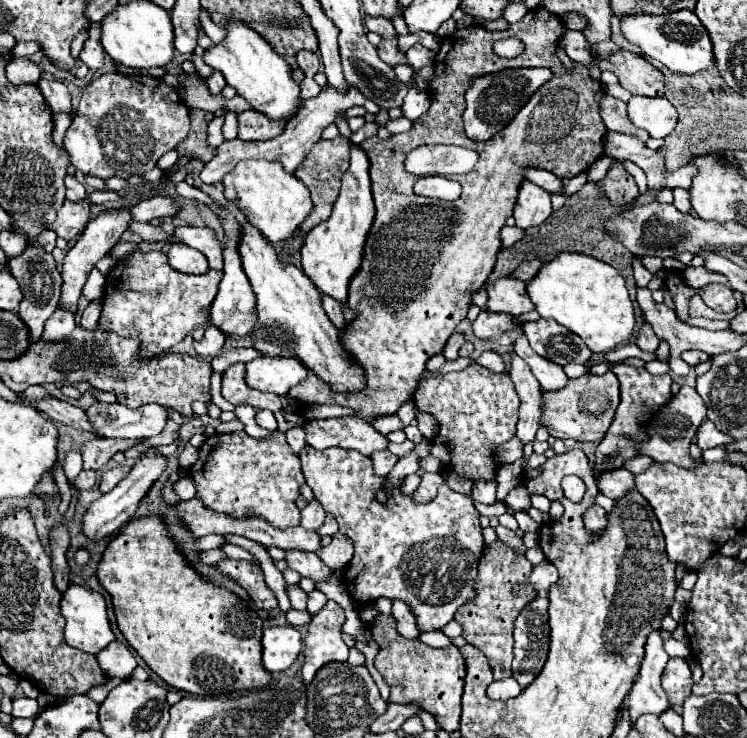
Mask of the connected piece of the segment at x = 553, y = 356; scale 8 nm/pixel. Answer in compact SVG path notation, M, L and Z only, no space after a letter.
M539 318L535 322L527 322L523 324L523 334L529 338L531 348L539 356L559 366L567 362L583 364L591 358L591 350L583 344L583 340L555 320Z

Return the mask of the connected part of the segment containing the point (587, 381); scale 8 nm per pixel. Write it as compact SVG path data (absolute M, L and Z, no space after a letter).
M605 372L603 376L585 374L581 378L569 378L569 384L563 386L559 392L543 392L543 404L541 404L541 420L539 424L549 430L553 438L573 438L579 442L601 442L607 434L615 410L619 406L619 380L613 376L613 372Z

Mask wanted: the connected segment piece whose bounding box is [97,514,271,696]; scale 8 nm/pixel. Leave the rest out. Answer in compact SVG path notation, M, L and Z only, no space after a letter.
M159 514L127 522L119 534L109 540L97 564L97 580L111 594L119 630L129 646L133 646L145 664L169 686L197 696L221 696L225 692L265 688L269 684L271 674L261 664L263 620L257 612L249 610L235 592L207 582L185 560Z

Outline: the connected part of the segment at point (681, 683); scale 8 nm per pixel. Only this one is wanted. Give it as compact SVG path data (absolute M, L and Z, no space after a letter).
M669 658L667 668L663 670L663 690L671 702L671 706L683 704L683 700L691 694L691 670L685 658Z

